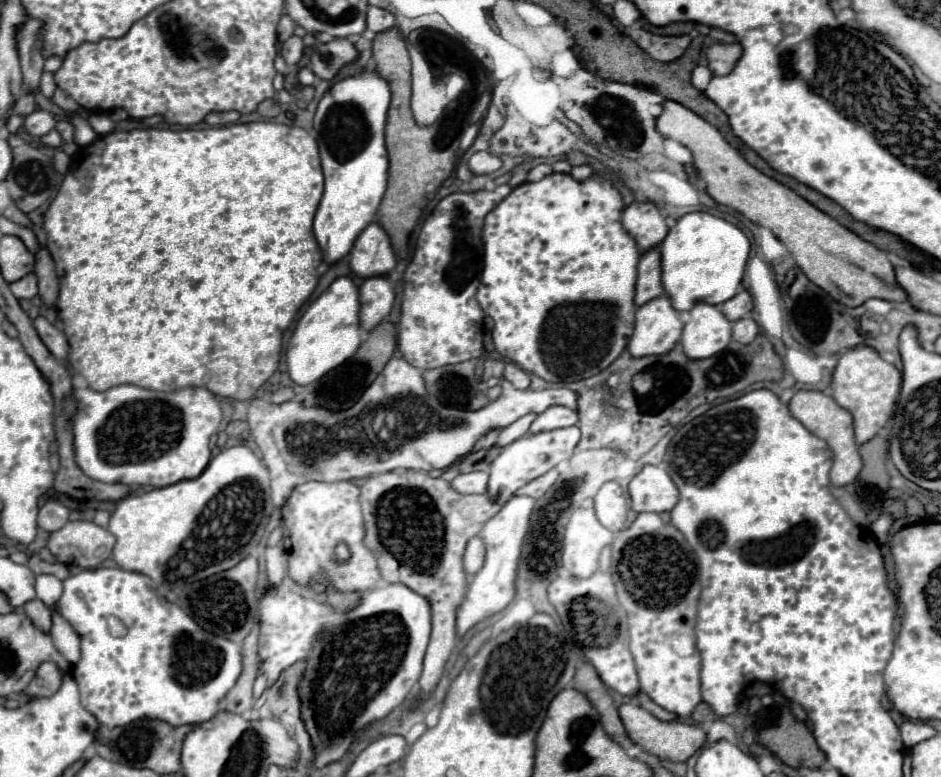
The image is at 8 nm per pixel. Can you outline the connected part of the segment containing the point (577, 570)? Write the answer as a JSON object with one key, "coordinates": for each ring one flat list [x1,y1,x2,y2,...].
{"coordinates":[[576,509,570,517,564,539,562,539,562,565,574,575,574,577,590,577,598,569,600,553,606,545,614,541,614,533,608,531,598,519,594,509]]}

